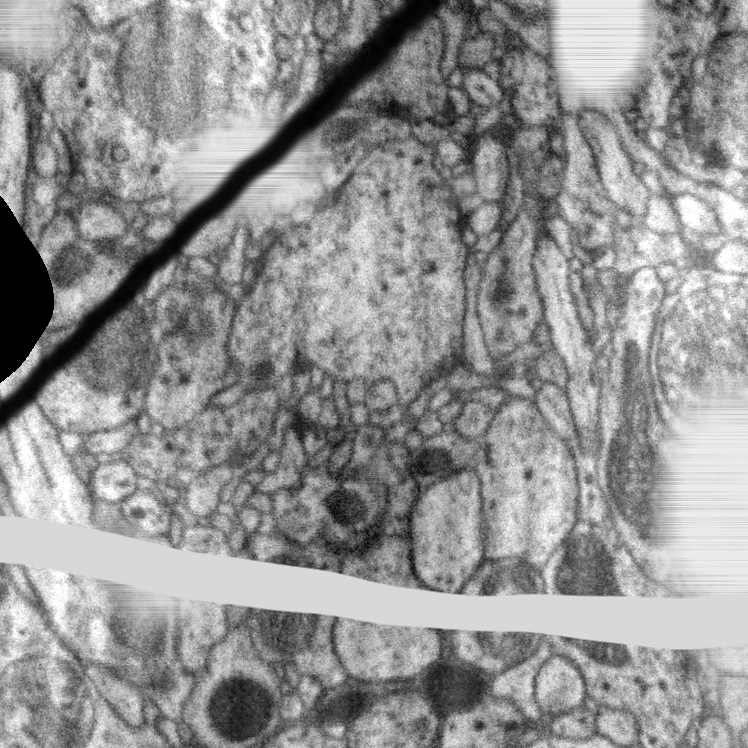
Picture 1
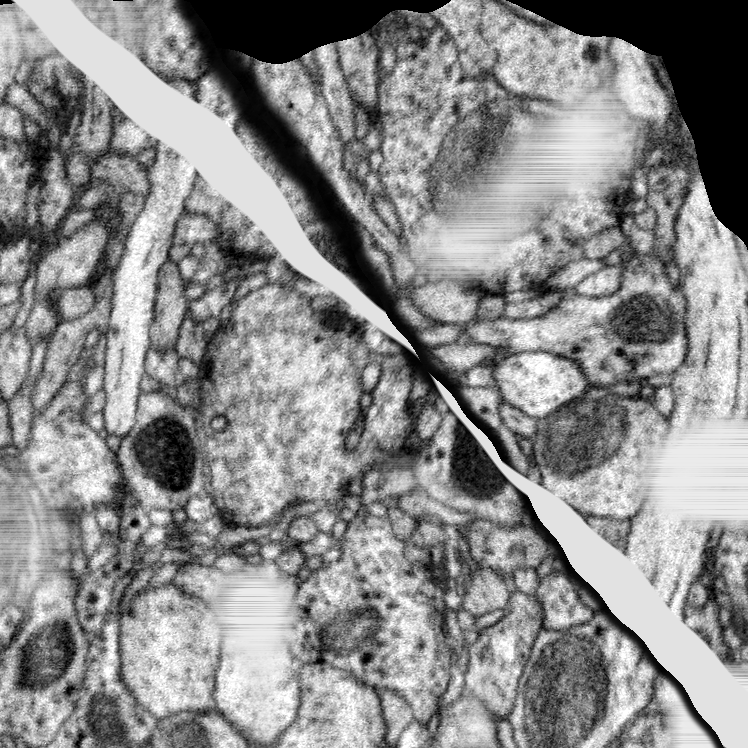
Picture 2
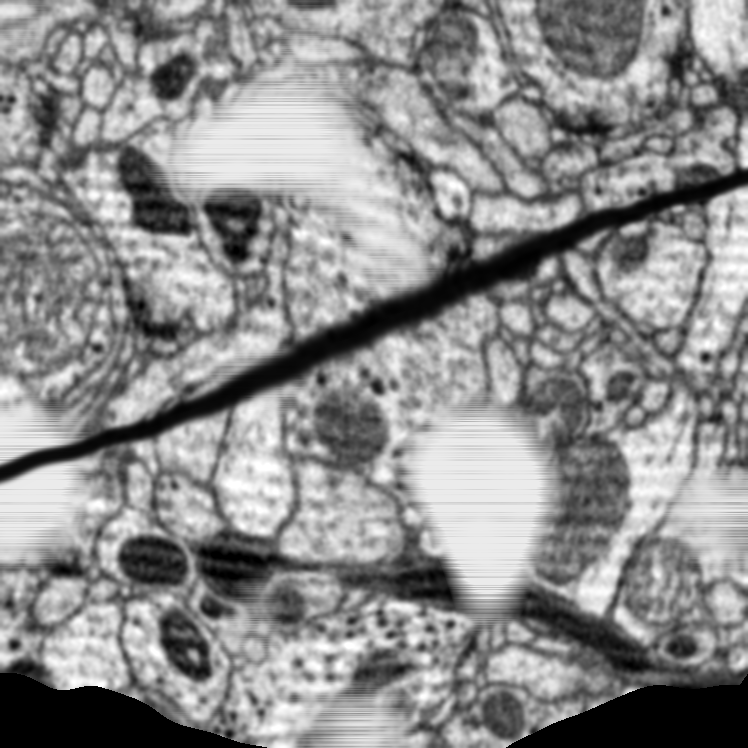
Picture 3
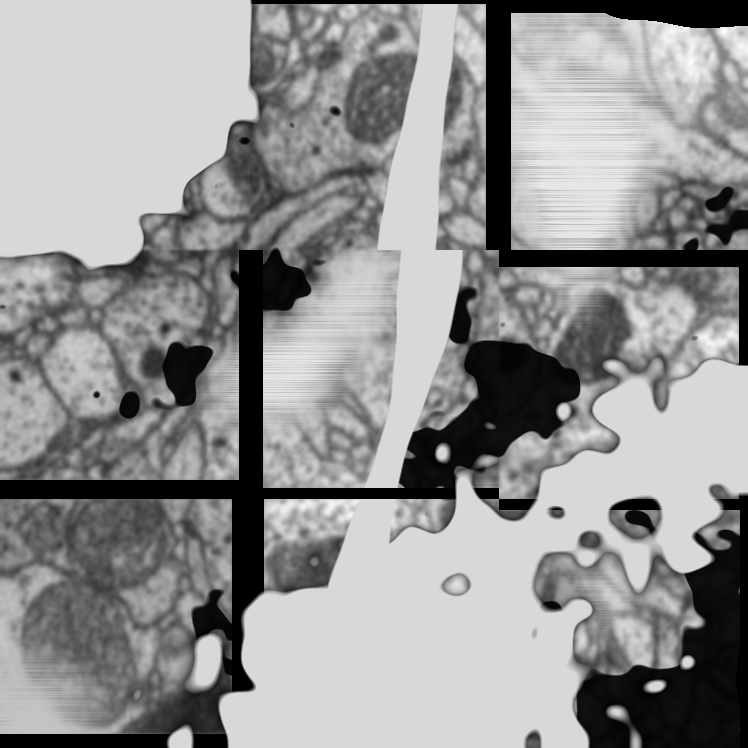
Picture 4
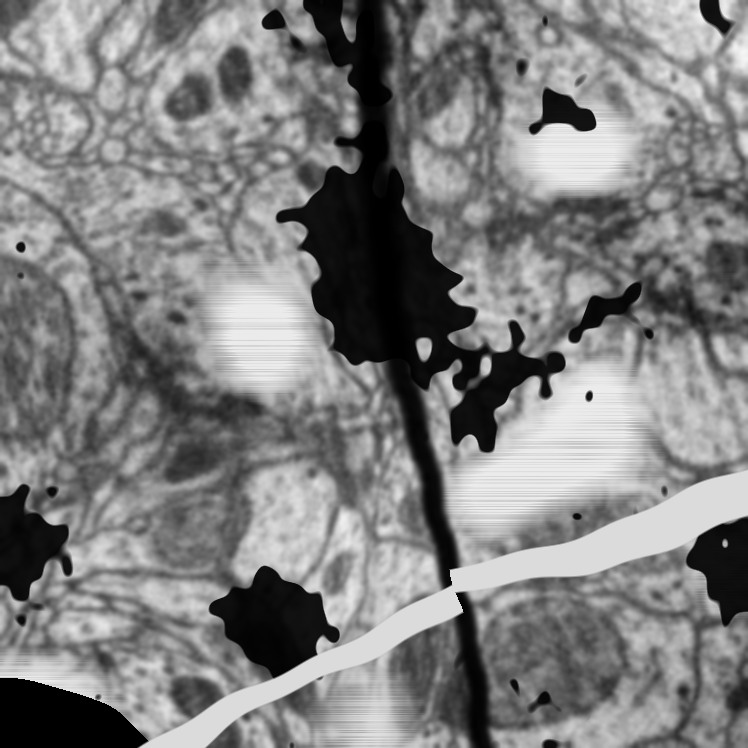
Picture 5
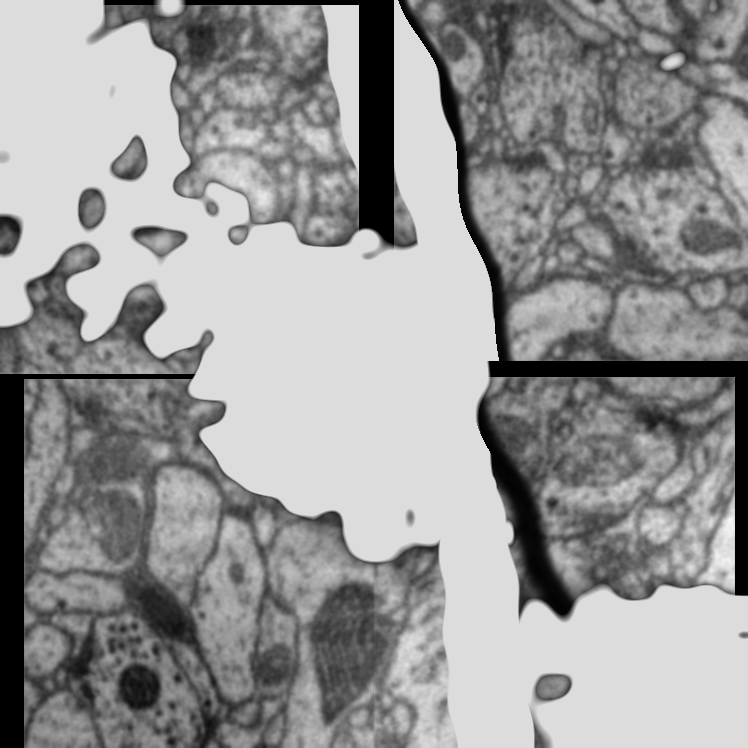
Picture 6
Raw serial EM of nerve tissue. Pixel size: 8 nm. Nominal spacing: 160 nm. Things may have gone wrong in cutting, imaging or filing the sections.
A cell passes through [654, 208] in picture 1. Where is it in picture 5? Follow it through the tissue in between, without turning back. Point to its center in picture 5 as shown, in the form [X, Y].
[112, 84]

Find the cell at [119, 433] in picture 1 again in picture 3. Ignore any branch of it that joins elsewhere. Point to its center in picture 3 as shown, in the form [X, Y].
[567, 312]

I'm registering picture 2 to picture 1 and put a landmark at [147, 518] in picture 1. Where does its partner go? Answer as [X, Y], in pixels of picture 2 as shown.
[555, 630]

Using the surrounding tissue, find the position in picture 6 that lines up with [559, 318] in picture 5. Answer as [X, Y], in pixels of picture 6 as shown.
[542, 262]

